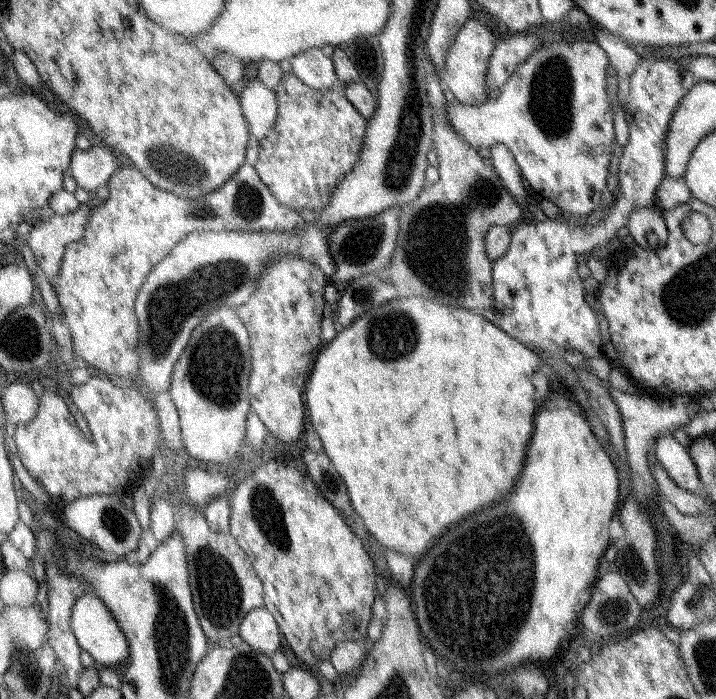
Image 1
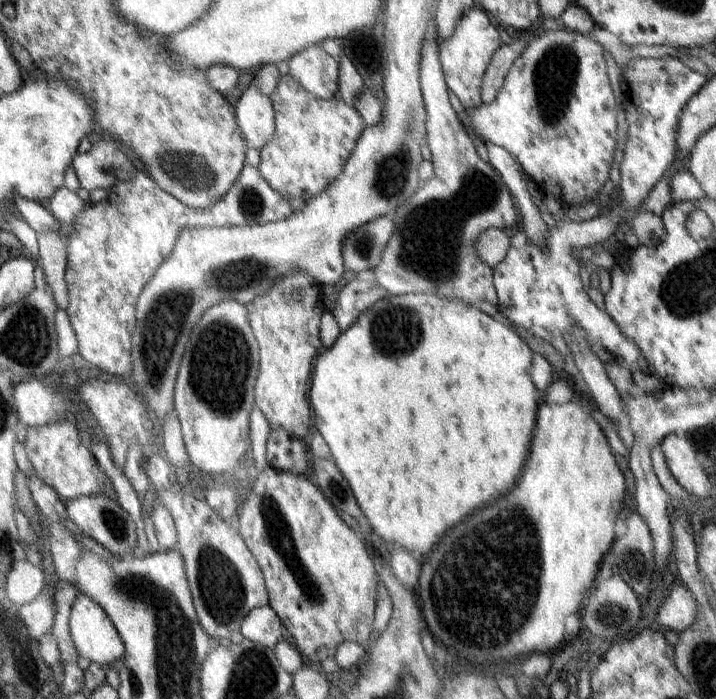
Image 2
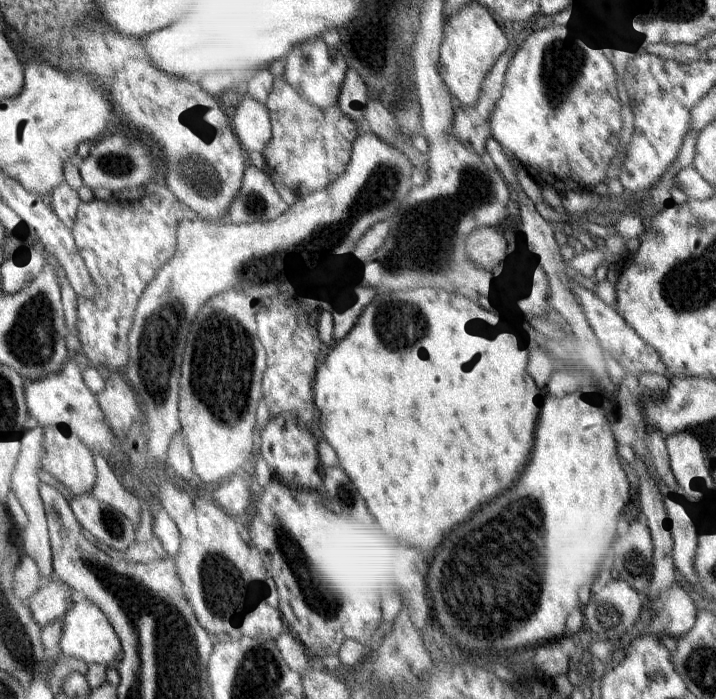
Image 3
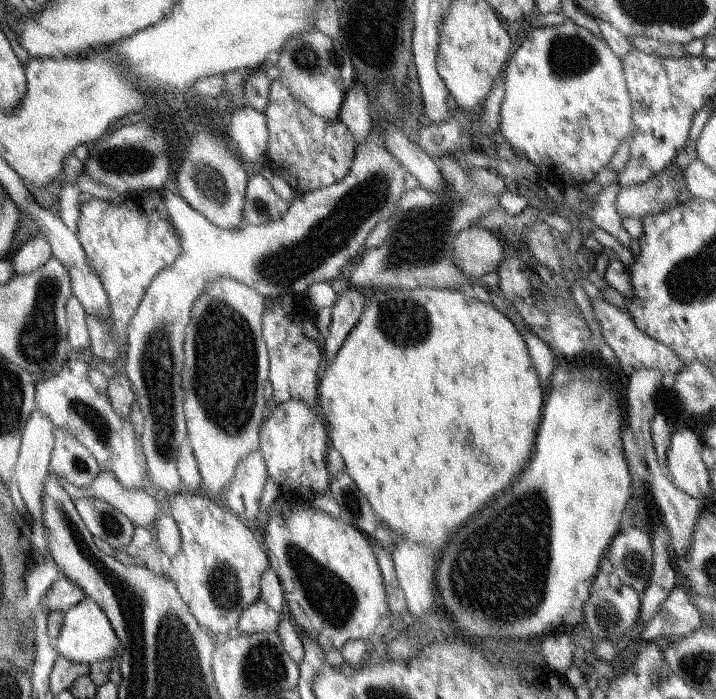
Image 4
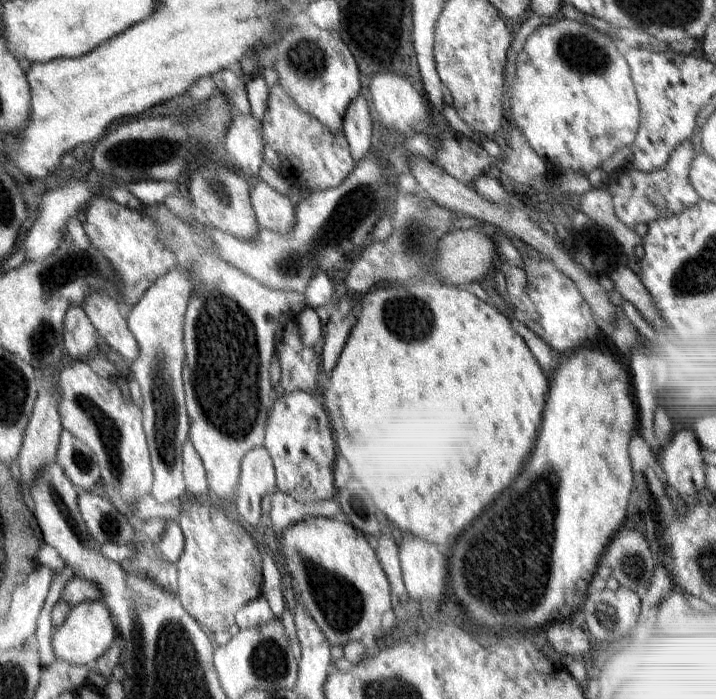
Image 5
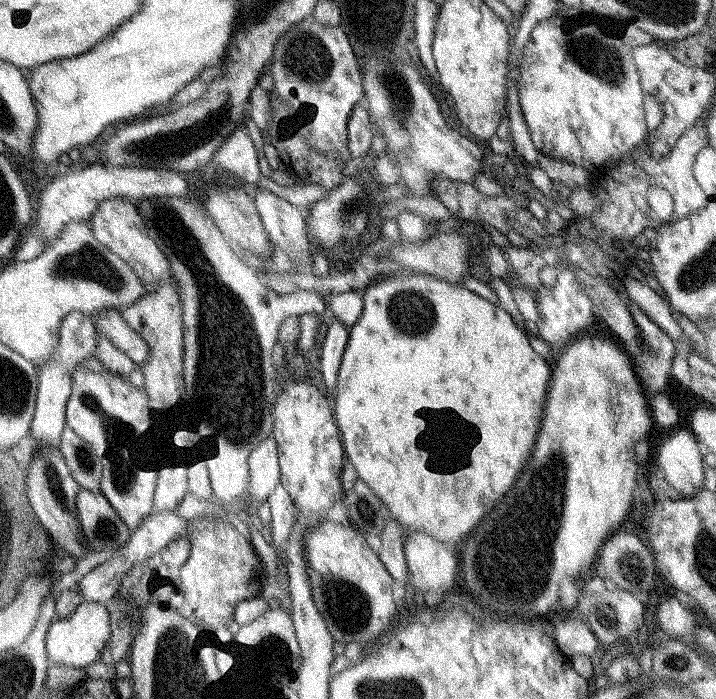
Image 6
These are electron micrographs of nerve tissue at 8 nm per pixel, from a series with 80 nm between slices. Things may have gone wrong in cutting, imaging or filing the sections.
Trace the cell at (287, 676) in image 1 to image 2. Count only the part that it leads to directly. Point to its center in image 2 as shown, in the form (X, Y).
(310, 688)

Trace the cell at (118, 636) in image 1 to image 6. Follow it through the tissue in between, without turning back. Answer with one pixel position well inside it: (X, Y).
(75, 643)

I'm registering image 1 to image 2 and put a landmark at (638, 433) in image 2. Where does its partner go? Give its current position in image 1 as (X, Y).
(638, 433)

